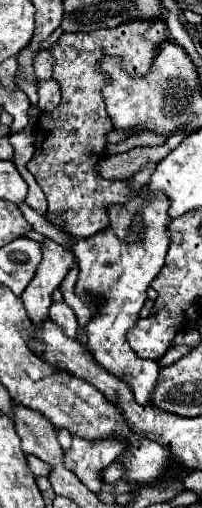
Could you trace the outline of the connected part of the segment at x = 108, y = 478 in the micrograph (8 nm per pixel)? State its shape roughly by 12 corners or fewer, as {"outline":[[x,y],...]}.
{"outline":[[113,462],[103,472],[105,484],[115,484],[123,476],[125,468]]}

